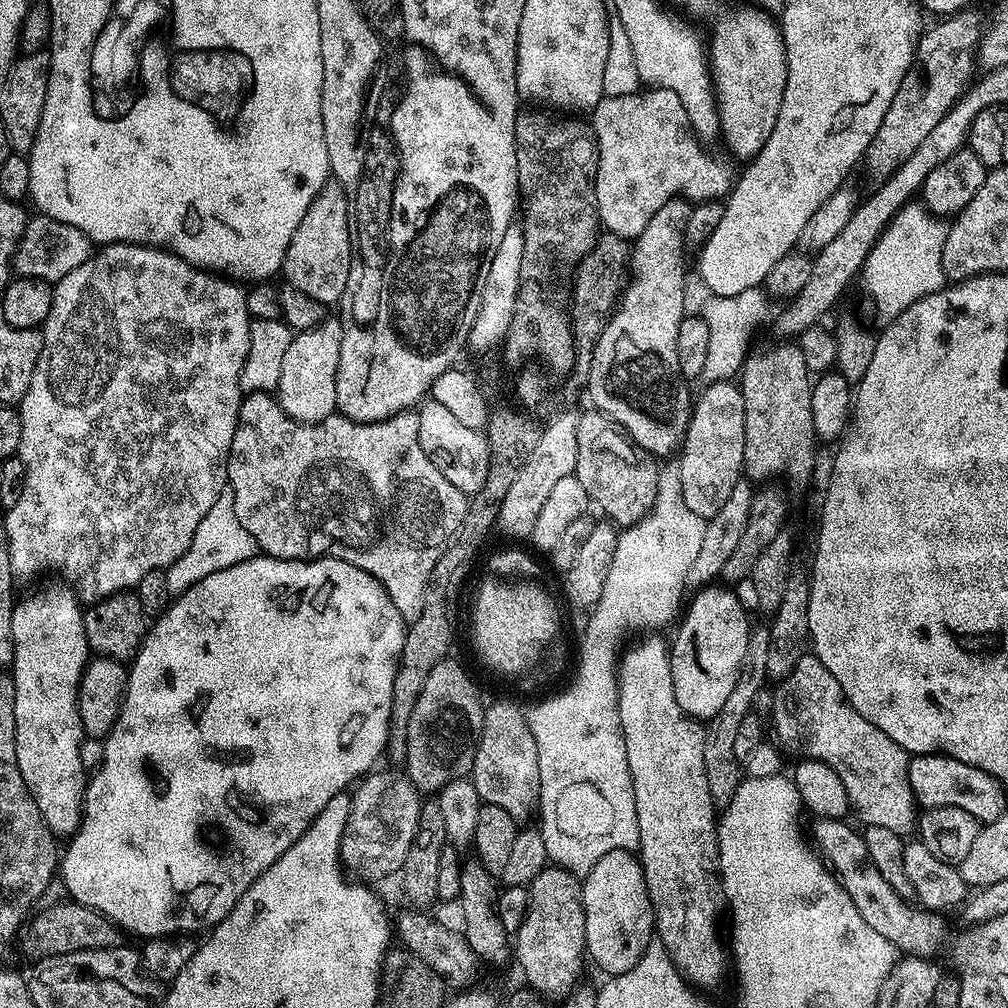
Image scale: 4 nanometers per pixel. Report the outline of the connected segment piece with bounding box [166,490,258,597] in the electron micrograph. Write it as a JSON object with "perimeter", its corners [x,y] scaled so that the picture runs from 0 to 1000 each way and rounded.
{"perimeter":[[[224,486],[208,502],[208,506],[196,518],[196,527],[192,529],[192,534],[188,537],[188,542],[181,554],[177,554],[171,561],[165,564],[165,581],[172,592],[177,592],[192,577],[200,577],[200,573],[212,569],[216,565],[224,565],[224,562],[232,562],[236,558],[244,558],[250,552],[255,551],[256,545],[254,535],[236,518],[236,510],[232,510],[232,494],[229,487]]]}

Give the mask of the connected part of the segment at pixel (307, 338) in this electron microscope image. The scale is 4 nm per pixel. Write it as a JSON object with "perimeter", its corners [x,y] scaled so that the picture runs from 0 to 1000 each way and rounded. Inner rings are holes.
{"perimeter":[[[323,315],[315,323],[291,332],[288,347],[284,347],[284,355],[280,355],[280,375],[273,392],[280,407],[295,422],[314,421],[334,408],[333,372],[338,347],[339,323],[333,315]]]}

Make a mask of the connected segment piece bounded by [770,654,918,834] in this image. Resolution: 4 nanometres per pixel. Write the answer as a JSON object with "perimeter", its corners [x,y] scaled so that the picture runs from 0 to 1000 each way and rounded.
{"perimeter":[[[799,649],[788,665],[779,675],[773,677],[768,687],[764,712],[770,721],[770,730],[775,739],[784,745],[791,746],[791,751],[800,754],[819,756],[831,772],[835,772],[835,780],[839,780],[841,796],[846,807],[857,813],[860,819],[875,819],[878,823],[887,823],[894,827],[908,822],[911,817],[911,799],[907,788],[903,784],[901,775],[901,755],[903,748],[887,732],[879,732],[867,716],[859,716],[847,700],[843,700],[841,693],[835,688],[835,681],[827,674],[827,669],[815,661],[813,654],[808,649]]]}

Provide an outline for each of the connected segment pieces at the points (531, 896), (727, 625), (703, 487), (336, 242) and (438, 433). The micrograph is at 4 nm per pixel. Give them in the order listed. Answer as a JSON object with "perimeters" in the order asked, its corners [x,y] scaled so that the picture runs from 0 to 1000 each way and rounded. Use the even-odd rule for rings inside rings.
{"perimeters":[[[[545,859],[530,871],[524,881],[524,902],[518,919],[510,926],[510,952],[520,963],[523,979],[541,990],[561,990],[576,975],[575,967],[581,956],[581,907],[579,906],[579,883],[576,874],[561,861]]],[[[703,581],[695,583],[689,588],[687,600],[678,608],[674,616],[675,624],[671,632],[665,635],[665,661],[667,662],[667,676],[669,677],[669,692],[673,700],[677,700],[680,708],[688,714],[702,716],[712,708],[719,699],[729,678],[732,677],[734,662],[737,659],[737,650],[740,649],[741,637],[744,630],[742,623],[742,607],[738,599],[729,591],[729,586],[721,582]]],[[[717,377],[703,381],[695,393],[689,394],[683,426],[679,429],[673,448],[677,466],[677,494],[688,510],[699,514],[712,510],[712,506],[738,467],[738,396],[729,380]]],[[[335,181],[322,182],[316,192],[308,200],[296,228],[284,244],[284,256],[280,267],[281,277],[296,288],[315,296],[323,304],[336,303],[343,288],[343,276],[347,276],[349,259],[349,228],[345,220],[345,194]]],[[[426,396],[418,400],[415,405],[415,438],[419,438],[419,446],[442,470],[445,478],[450,478],[454,486],[462,490],[470,490],[482,478],[482,466],[484,465],[484,438],[479,428],[458,423],[442,403],[438,403],[434,397]]]]}

